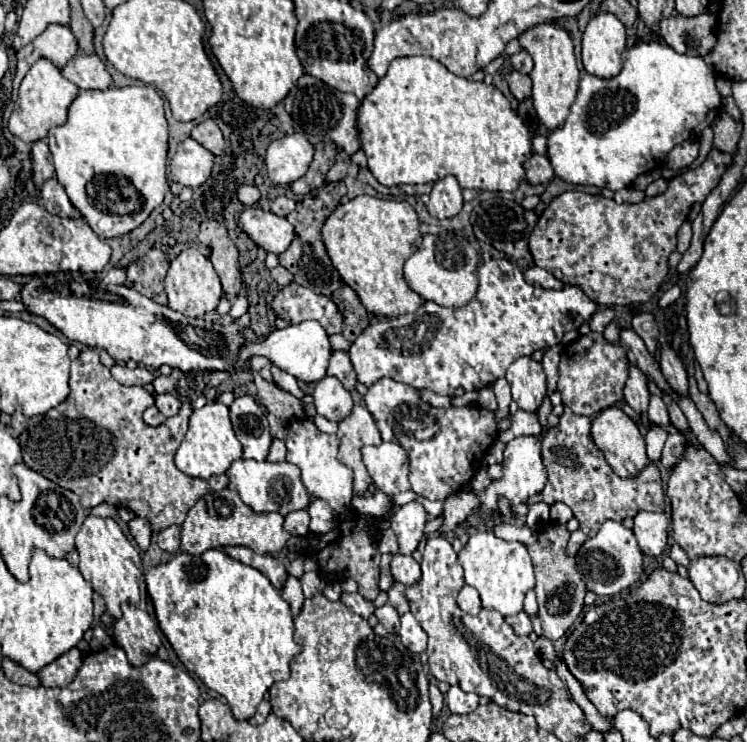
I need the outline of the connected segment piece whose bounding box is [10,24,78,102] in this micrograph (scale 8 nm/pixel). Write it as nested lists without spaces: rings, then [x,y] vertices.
[[[60,24],[48,26],[38,38],[34,38],[30,44],[26,44],[16,53],[18,62],[12,84],[13,91],[10,98],[13,101],[11,102],[16,101],[22,78],[26,76],[26,72],[38,58],[42,58],[42,56],[52,58],[58,68],[64,68],[66,62],[76,52],[78,52],[78,42],[76,42],[70,26],[60,26]]]

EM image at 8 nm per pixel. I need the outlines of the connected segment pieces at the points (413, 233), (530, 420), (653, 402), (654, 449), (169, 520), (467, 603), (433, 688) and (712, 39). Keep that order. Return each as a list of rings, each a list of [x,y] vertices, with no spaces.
[[[368,194],[340,204],[326,220],[322,238],[328,256],[344,284],[358,294],[370,314],[396,318],[402,314],[412,314],[424,304],[424,300],[410,290],[402,272],[404,262],[422,244],[418,226],[418,216],[408,202],[382,200]]]
[[[518,410],[516,414],[512,414],[510,430],[499,433],[498,440],[507,444],[518,436],[540,436],[540,434],[542,434],[542,424],[538,420],[538,414]]]
[[[660,394],[650,396],[650,408],[648,408],[648,420],[654,424],[668,424],[668,412],[666,404],[662,402]]]
[[[652,426],[646,432],[646,454],[652,462],[658,462],[662,458],[662,448],[666,442],[666,432],[660,426]]]
[[[86,348],[80,352],[80,356],[72,362],[70,372],[70,394],[68,398],[58,404],[56,408],[48,410],[42,416],[28,418],[26,430],[20,434],[20,446],[24,464],[32,470],[40,472],[48,480],[56,482],[62,488],[72,490],[80,496],[80,502],[86,510],[92,510],[94,506],[108,502],[114,506],[124,506],[132,510],[136,516],[148,518],[154,532],[160,532],[168,526],[182,526],[188,510],[210,492],[208,482],[202,478],[192,478],[182,474],[174,464],[174,454],[184,440],[188,418],[192,414],[192,408],[188,402],[182,406],[180,414],[168,418],[160,426],[152,428],[144,424],[142,412],[150,408],[154,402],[152,394],[146,392],[142,386],[122,386],[112,376],[110,370],[100,362],[98,352],[92,348]]]
[[[464,586],[464,588],[460,590],[460,594],[458,594],[458,606],[460,606],[462,612],[476,616],[476,614],[480,612],[480,608],[482,608],[478,592],[476,592],[472,586]]]
[[[432,680],[432,684],[430,684],[430,702],[432,702],[432,712],[434,712],[434,716],[438,716],[440,710],[442,710],[444,694],[438,690],[438,684],[436,684],[434,680]]]
[[[706,12],[694,18],[682,14],[662,18],[658,32],[670,48],[686,56],[704,58],[716,46],[716,20]]]

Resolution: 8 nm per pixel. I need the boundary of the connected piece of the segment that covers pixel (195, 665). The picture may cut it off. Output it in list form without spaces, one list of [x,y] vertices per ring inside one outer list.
[[[206,550],[200,556],[178,552],[170,562],[154,566],[146,572],[146,588],[152,598],[158,624],[188,672],[194,672],[210,690],[222,694],[236,720],[254,716],[256,706],[274,682],[288,680],[290,662],[300,652],[294,640],[294,622],[290,604],[284,602],[280,590],[256,568],[230,558],[222,550]]]

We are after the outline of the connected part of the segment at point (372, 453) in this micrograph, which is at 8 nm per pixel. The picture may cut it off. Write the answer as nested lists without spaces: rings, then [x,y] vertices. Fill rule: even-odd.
[[[382,442],[380,446],[364,446],[362,460],[374,484],[388,496],[410,490],[408,482],[408,454],[396,442]]]

